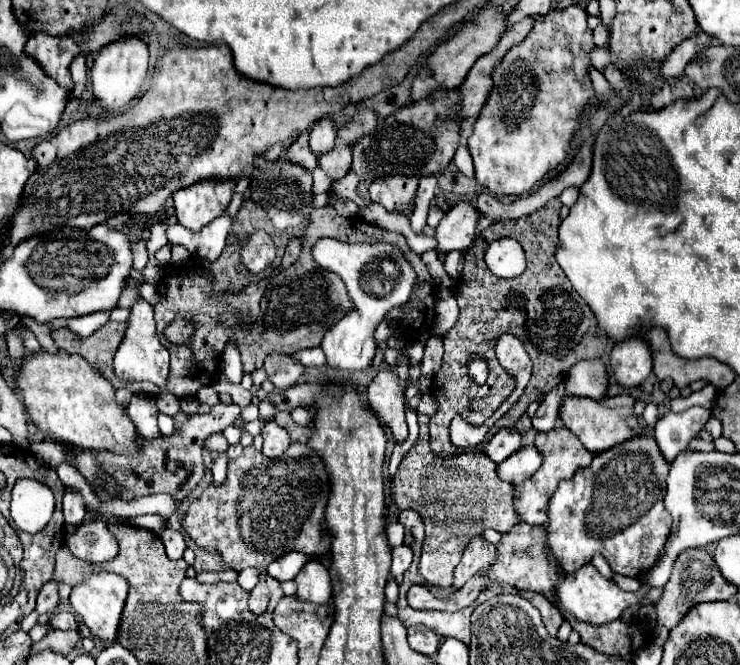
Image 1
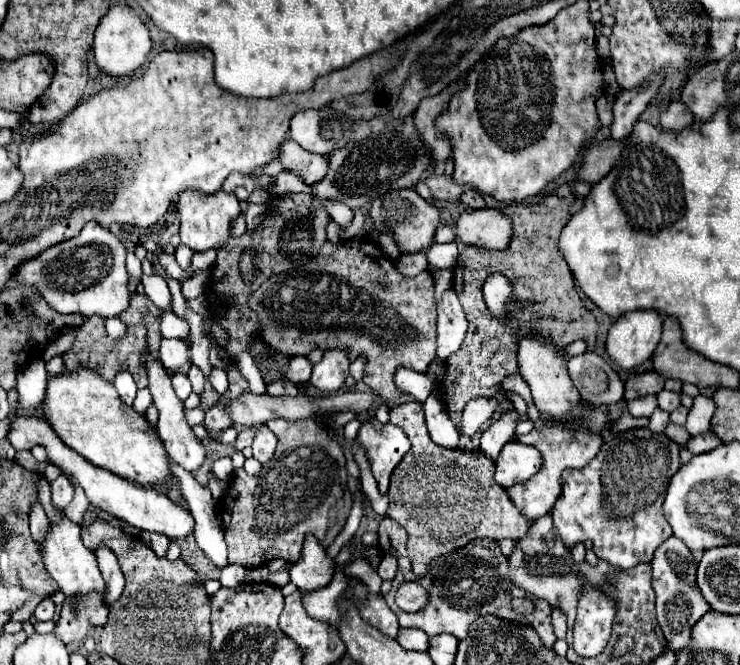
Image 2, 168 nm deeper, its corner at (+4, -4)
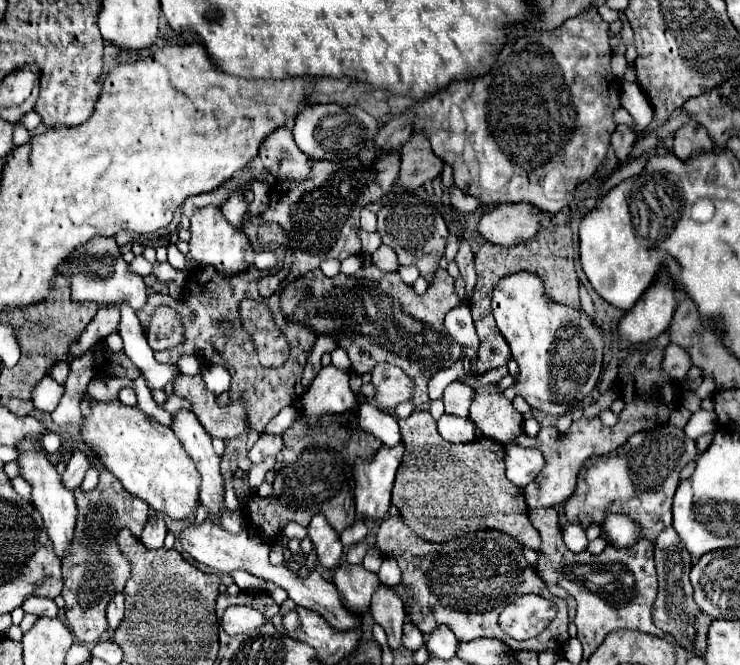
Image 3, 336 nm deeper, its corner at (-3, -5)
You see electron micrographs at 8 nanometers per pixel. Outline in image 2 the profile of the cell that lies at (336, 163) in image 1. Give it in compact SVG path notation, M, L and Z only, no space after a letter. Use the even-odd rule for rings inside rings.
M287 138L281 144L279 160L283 162L283 166L289 172L303 178L303 182L309 184L309 186L313 186L315 182L325 178L325 174L329 170L329 158L327 156L307 152L301 146L297 146L297 142L293 142L291 138Z

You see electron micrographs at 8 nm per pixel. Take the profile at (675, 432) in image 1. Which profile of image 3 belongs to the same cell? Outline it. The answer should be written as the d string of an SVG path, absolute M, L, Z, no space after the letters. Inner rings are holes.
M704 409L696 411L690 417L688 425L684 427L684 431L686 431L686 435L690 439L698 439L698 437L702 437L706 433L714 433L716 429L718 429L718 425L716 425L716 413L714 411L704 411Z

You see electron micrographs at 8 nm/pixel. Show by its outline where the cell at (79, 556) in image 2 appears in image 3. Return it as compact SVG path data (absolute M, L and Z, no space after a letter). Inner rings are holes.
M40 435L24 437L20 443L16 443L16 451L18 451L16 463L20 467L20 475L32 487L32 503L42 513L44 525L48 529L48 537L52 539L52 545L54 545L58 557L62 557L68 551L68 547L70 547L70 541L72 541L72 535L74 535L74 525L76 525L74 495L72 495L72 491L68 491L62 485L62 475L58 473L56 465L46 457L46 451L42 447Z

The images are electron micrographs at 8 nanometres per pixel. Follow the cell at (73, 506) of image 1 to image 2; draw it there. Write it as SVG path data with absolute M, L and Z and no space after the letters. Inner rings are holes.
M61 474L55 482L51 482L51 498L53 498L53 506L57 510L65 510L71 504L73 494L75 494L75 488L67 476Z

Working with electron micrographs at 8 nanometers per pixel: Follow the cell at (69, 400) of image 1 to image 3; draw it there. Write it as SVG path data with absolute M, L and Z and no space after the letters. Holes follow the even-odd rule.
M92 399L90 413L84 417L80 433L84 443L100 457L122 487L146 501L152 511L164 513L176 521L186 521L194 515L198 507L200 473L170 427L160 425L138 407L122 405L118 399L110 403Z

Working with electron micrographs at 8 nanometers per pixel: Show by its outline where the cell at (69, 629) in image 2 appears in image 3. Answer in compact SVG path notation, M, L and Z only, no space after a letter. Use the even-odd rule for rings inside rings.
M96 455L94 459L100 481L94 491L74 491L78 505L76 533L70 551L62 557L62 597L66 599L64 611L68 625L80 643L92 643L100 639L100 635L108 629L106 605L112 601L112 595L122 591L126 581L130 579L130 561L122 555L116 543L116 535L124 527L140 535L144 523L148 521L148 503L136 499L134 495L128 495L122 483L110 471L106 471L106 467L98 461Z

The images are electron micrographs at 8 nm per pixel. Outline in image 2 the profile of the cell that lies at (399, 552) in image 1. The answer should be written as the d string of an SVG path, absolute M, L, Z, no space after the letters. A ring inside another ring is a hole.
M391 554L383 556L383 562L379 564L379 570L377 572L379 572L379 576L383 580L393 580L395 578L395 572L397 572L397 558L391 556Z

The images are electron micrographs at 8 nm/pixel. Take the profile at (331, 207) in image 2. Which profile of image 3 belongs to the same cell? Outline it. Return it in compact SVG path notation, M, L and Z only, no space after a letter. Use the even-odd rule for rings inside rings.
M360 229L358 235L362 243L362 253L365 255L372 255L382 243L381 236L378 232L371 232L370 234Z

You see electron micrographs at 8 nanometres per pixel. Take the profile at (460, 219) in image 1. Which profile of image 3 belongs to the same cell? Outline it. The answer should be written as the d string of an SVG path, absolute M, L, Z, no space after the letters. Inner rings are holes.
M502 203L490 209L478 225L480 235L496 245L510 247L532 239L542 225L542 211L532 203Z

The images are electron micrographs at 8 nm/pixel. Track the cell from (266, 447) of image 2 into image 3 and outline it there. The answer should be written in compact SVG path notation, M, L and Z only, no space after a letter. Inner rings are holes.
M262 433L260 439L254 443L248 452L248 457L252 463L258 464L267 456L277 456L283 449L282 435L272 435L272 433Z

